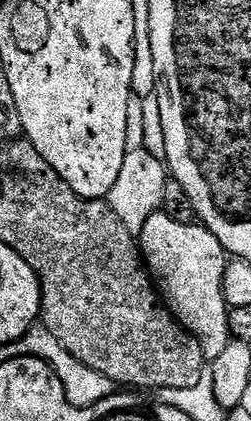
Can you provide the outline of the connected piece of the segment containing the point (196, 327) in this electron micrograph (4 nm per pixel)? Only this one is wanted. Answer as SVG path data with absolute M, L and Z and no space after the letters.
M161 210L153 212L141 227L139 252L144 267L167 304L169 299L168 307L177 323L195 337L202 353L214 355L217 350L214 343L221 328L223 332L227 318L227 306L222 300L219 285L220 276L227 270L227 264L221 261L223 250L213 236L196 223L184 224L163 213Z

